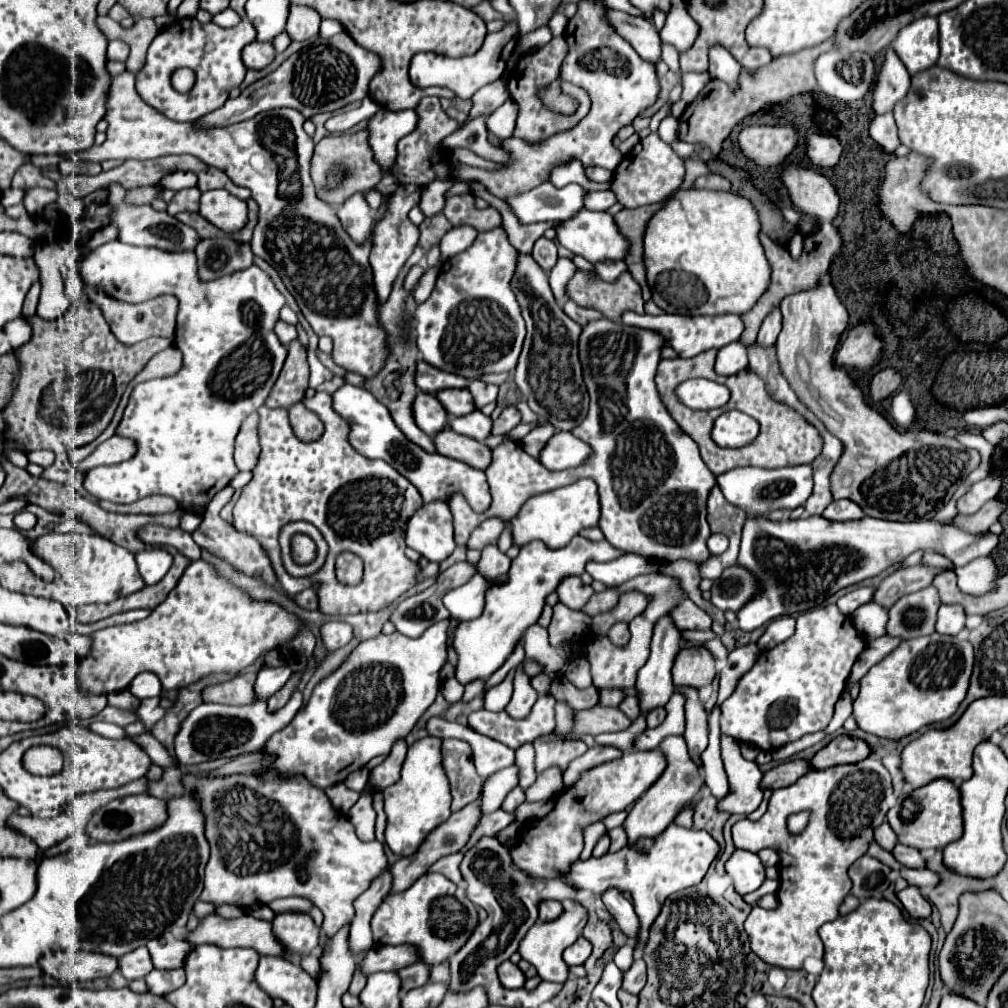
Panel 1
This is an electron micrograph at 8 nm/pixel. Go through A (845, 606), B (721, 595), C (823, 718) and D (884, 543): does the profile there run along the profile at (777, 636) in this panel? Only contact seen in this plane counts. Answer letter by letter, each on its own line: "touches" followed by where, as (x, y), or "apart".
A: apart
B: apart
C: touches (782, 641)
D: touches (781, 616)

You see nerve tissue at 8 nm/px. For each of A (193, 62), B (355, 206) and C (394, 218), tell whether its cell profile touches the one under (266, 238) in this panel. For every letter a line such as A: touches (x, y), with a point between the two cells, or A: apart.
A: touches (155, 108)
B: touches (346, 231)
C: touches (372, 271)

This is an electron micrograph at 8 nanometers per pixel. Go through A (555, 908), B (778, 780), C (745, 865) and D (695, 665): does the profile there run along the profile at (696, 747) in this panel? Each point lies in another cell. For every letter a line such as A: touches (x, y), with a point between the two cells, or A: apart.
A: apart
B: apart
C: apart
D: touches (688, 686)

